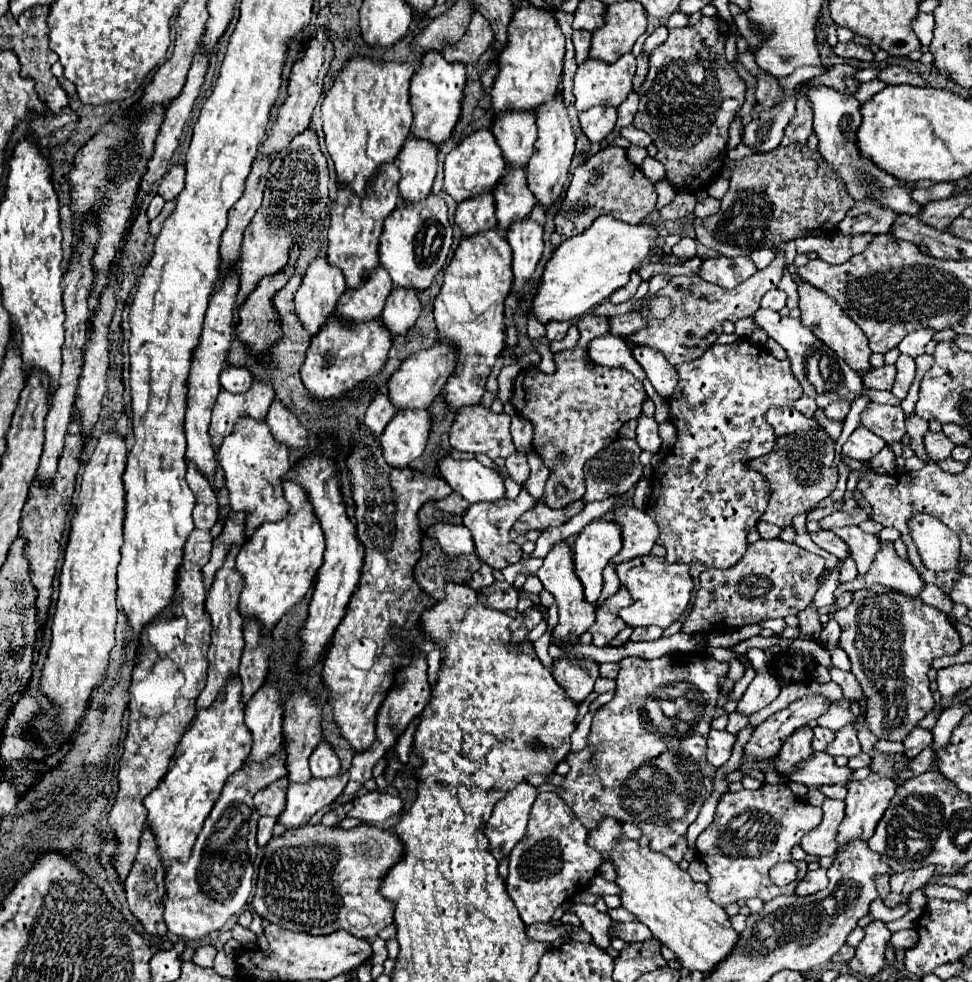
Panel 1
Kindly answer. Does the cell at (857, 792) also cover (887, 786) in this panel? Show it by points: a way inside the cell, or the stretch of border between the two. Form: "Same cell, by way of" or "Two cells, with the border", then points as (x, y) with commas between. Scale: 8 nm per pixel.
Same cell, by way of (872, 792)

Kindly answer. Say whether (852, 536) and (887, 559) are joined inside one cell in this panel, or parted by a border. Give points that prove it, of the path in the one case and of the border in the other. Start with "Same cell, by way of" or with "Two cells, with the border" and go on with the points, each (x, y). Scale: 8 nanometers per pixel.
Two cells, with the border (859, 574), (864, 575), (870, 569), (872, 561), (880, 548), (880, 540)

